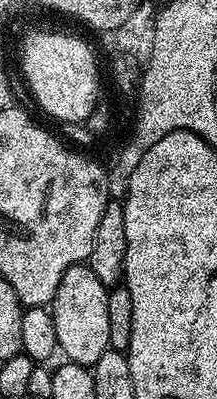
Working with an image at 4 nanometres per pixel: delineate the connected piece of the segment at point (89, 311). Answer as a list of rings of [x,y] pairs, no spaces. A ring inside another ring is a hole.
[[[89,265],[71,267],[57,285],[55,299],[49,304],[53,326],[57,328],[59,351],[64,360],[94,367],[97,357],[109,350],[108,287],[97,281],[97,273]]]

